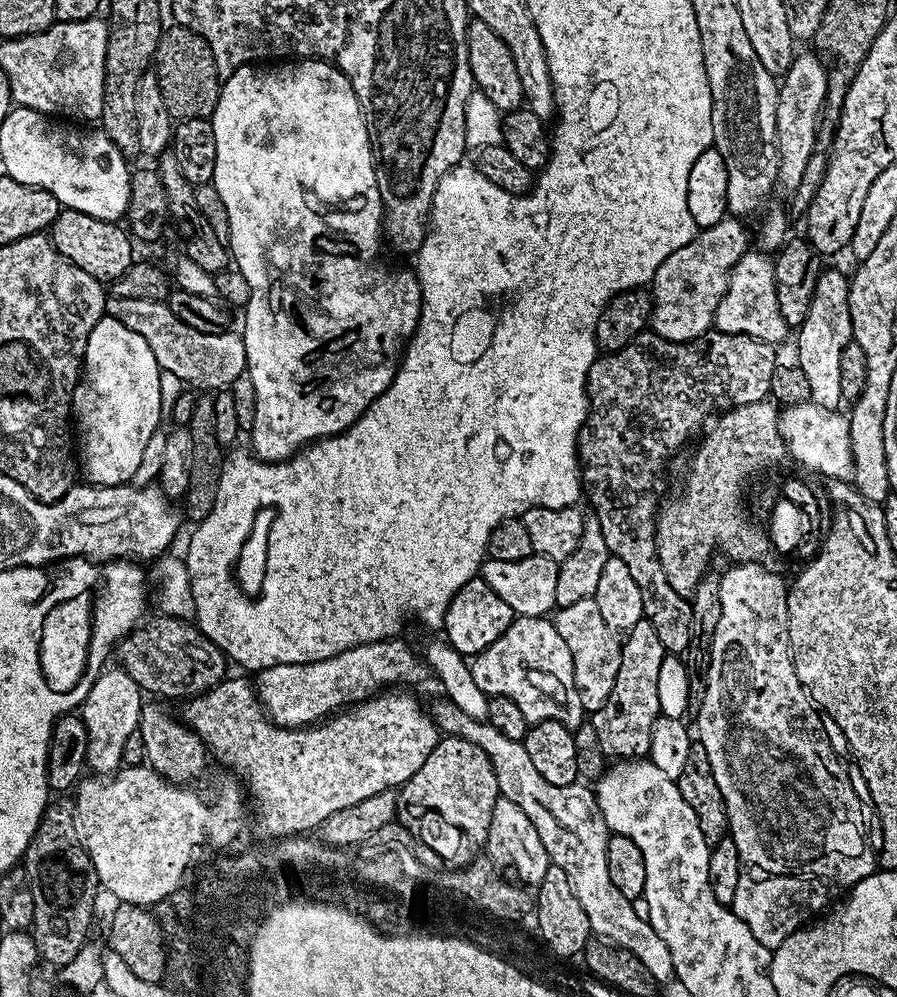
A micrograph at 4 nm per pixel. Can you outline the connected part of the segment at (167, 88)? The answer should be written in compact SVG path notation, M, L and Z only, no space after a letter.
M165 27L161 31L154 57L156 85L162 90L168 115L176 122L190 118L209 119L218 106L222 83L214 62L214 54L210 46L194 30L171 27Z

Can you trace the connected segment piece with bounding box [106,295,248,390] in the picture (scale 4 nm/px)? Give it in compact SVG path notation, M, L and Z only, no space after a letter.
M109 295L106 300L106 312L118 322L122 322L122 326L134 330L134 334L142 334L142 338L146 338L146 346L154 350L154 358L161 372L174 374L189 389L228 390L239 376L245 375L248 359L244 338L239 331L202 334L202 330L194 330L194 326L186 326L186 322L174 318L167 303L158 300L119 300L117 296Z

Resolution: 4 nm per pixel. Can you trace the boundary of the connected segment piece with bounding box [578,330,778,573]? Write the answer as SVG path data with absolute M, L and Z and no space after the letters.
M651 330L640 332L630 343L622 348L620 352L604 354L597 358L588 372L588 398L590 401L590 415L586 426L581 428L578 437L578 456L582 461L582 480L586 485L586 492L592 495L592 504L596 507L596 516L600 519L600 532L604 535L604 544L612 551L613 557L619 558L628 564L637 573L648 572L657 567L656 555L656 522L658 507L656 503L660 500L660 479L664 476L664 467L668 459L679 450L680 444L684 444L696 431L705 427L706 421L717 410L727 410L735 405L754 404L767 401L772 391L774 374L778 367L776 360L777 349L771 344L755 340L749 336L735 336L725 332L709 331L699 340L690 340L686 344L675 344L668 339L662 338Z

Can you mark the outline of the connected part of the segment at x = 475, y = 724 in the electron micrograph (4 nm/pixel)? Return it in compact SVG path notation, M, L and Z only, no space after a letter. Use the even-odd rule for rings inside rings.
M441 698L430 708L430 715L444 736L457 736L466 742L474 742L474 746L478 746L488 755L494 774L500 779L501 797L514 802L514 806L522 806L526 818L534 822L534 830L538 830L542 846L546 846L549 861L557 864L566 874L566 878L570 878L574 894L578 894L578 902L582 902L588 920L592 923L593 933L601 932L604 935L601 937L611 938L616 942L623 941L622 947L640 959L653 981L671 981L674 973L666 942L658 938L651 924L634 914L632 901L620 893L618 886L614 886L610 878L606 862L610 833L600 819L595 795L589 789L587 792L586 789L580 788L581 786L559 788L546 782L546 778L538 774L534 762L530 762L530 754L526 754L521 741L506 738L506 734L494 730L494 726L487 720L475 720L447 698Z

